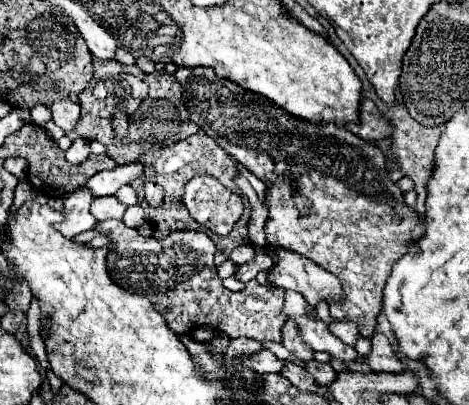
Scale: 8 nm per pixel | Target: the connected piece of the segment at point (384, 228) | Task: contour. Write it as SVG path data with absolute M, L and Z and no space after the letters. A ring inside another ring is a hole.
M180 67L178 71L178 83L182 85L182 99L188 109L188 117L266 185L264 205L268 207L270 217L264 225L264 233L268 241L310 257L314 263L334 273L344 291L344 297L334 301L334 305L342 309L344 317L358 325L360 335L370 339L376 327L376 315L382 309L382 289L390 269L394 261L408 251L408 243L414 241L412 231L416 229L422 233L416 213L404 203L402 191L388 177L384 153L374 143L364 141L334 123L314 123L294 117L270 99L244 91L234 81L216 77L210 67ZM296 193L304 195L310 203L306 215L296 207Z

